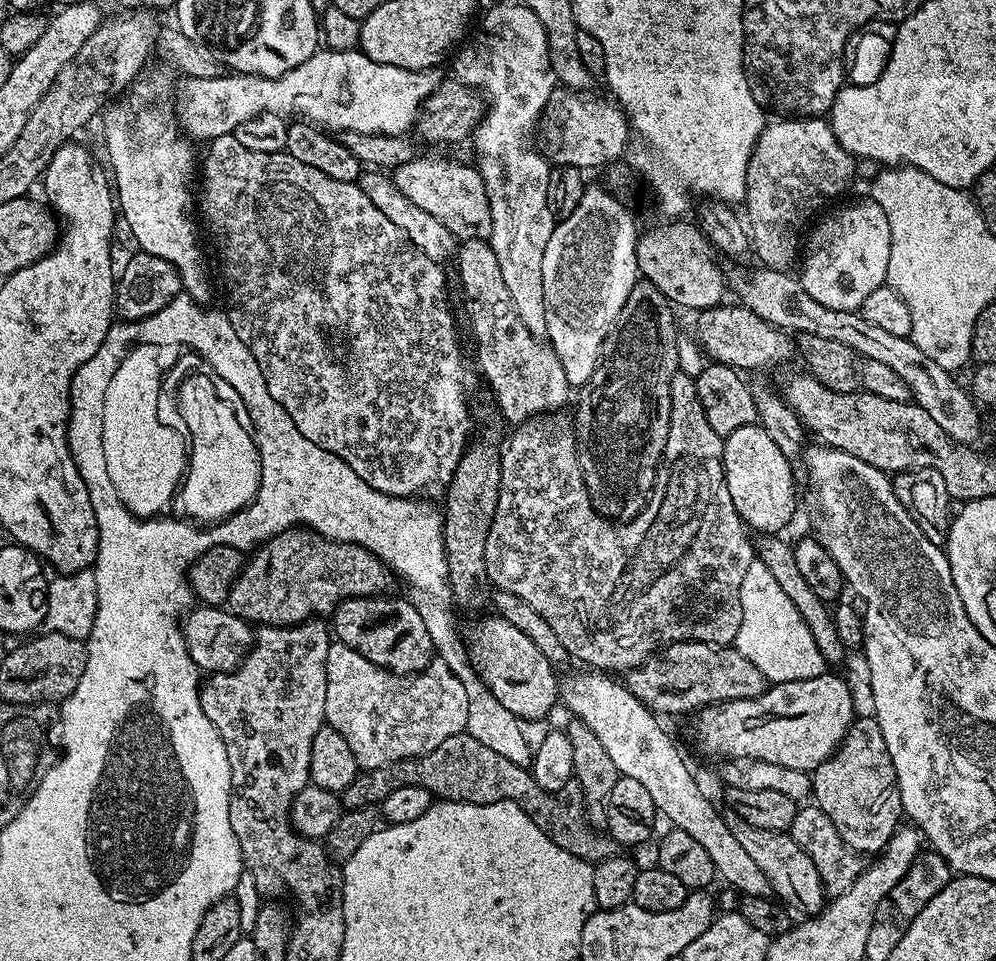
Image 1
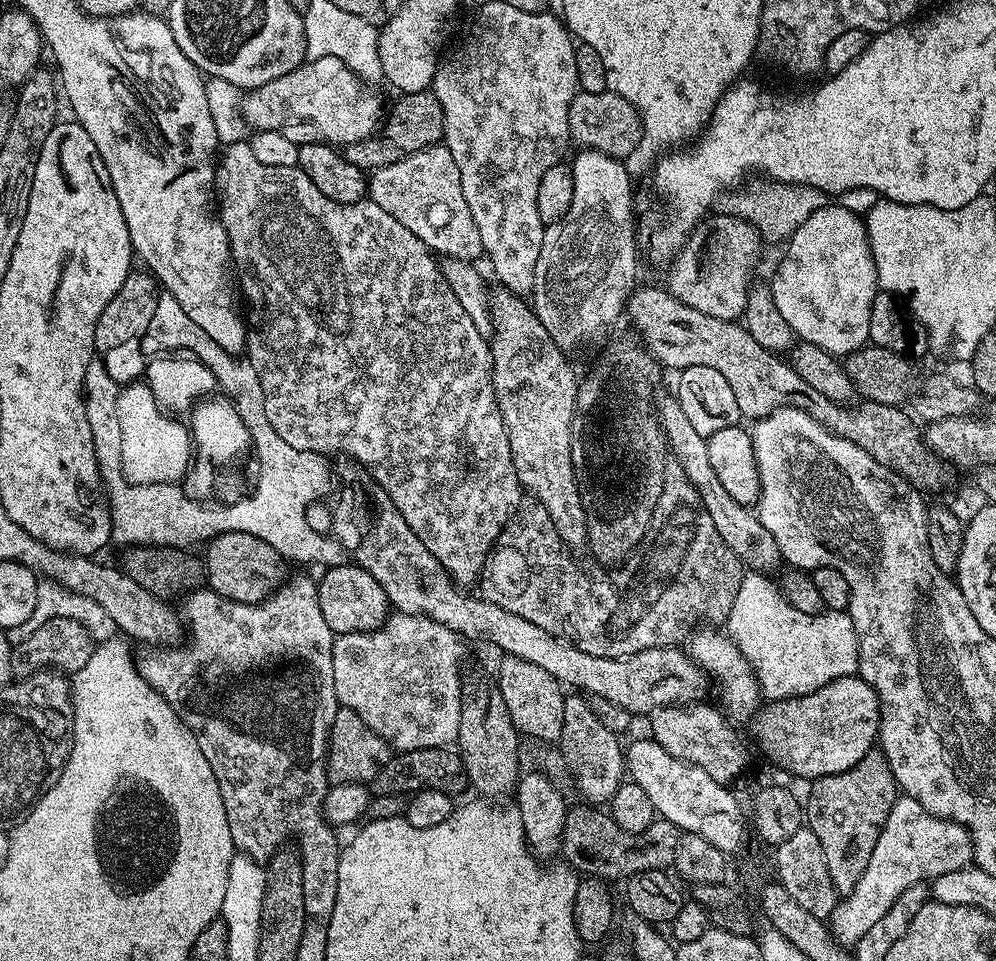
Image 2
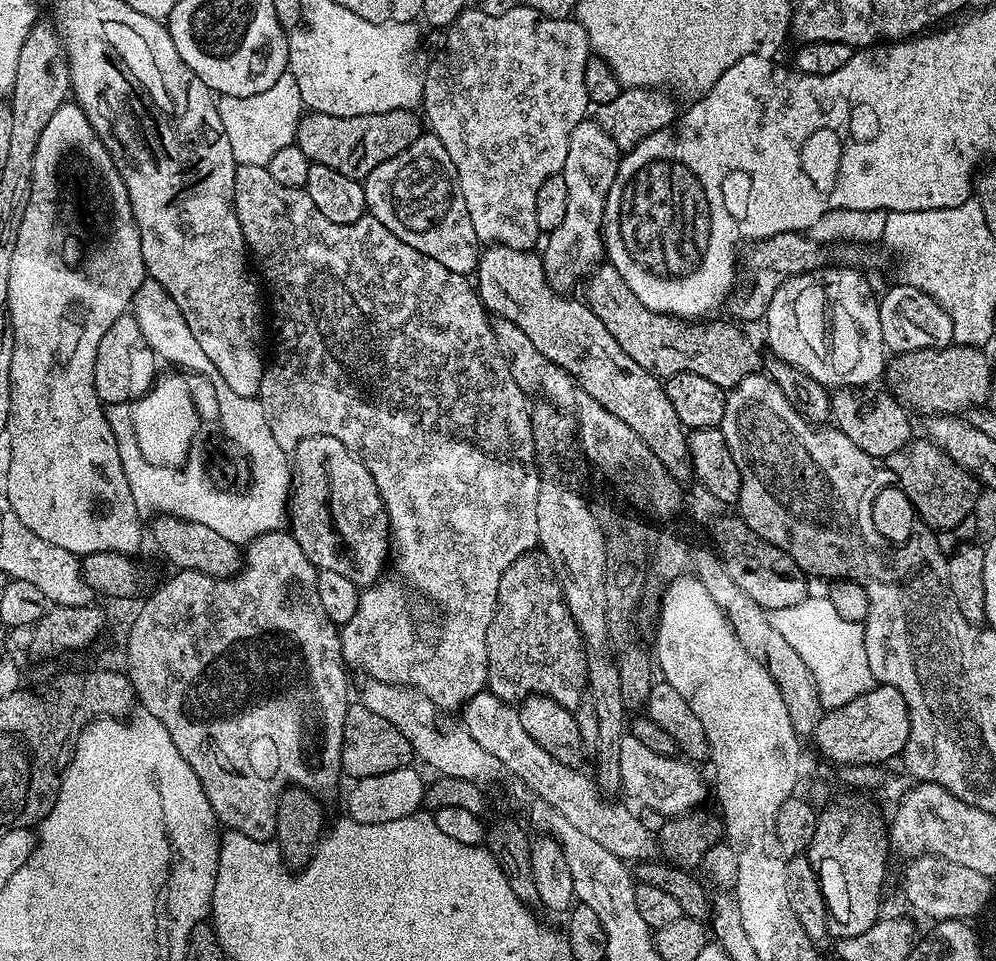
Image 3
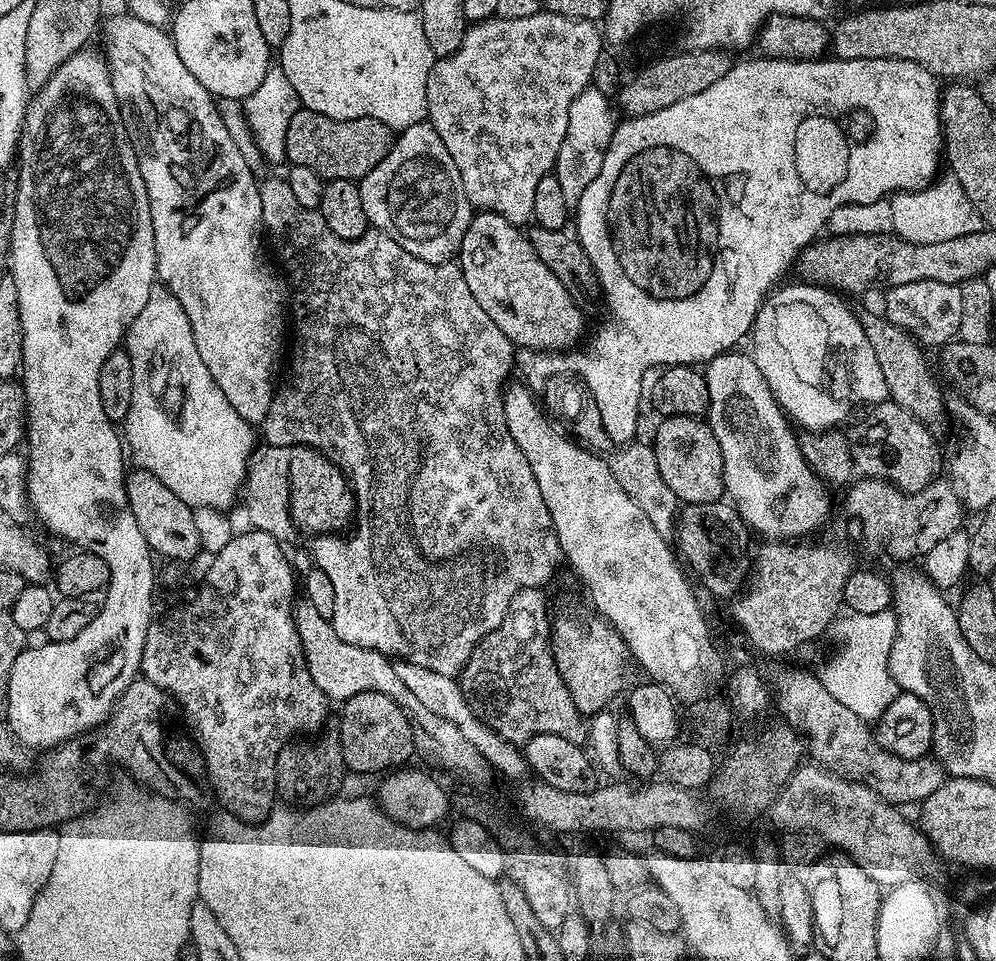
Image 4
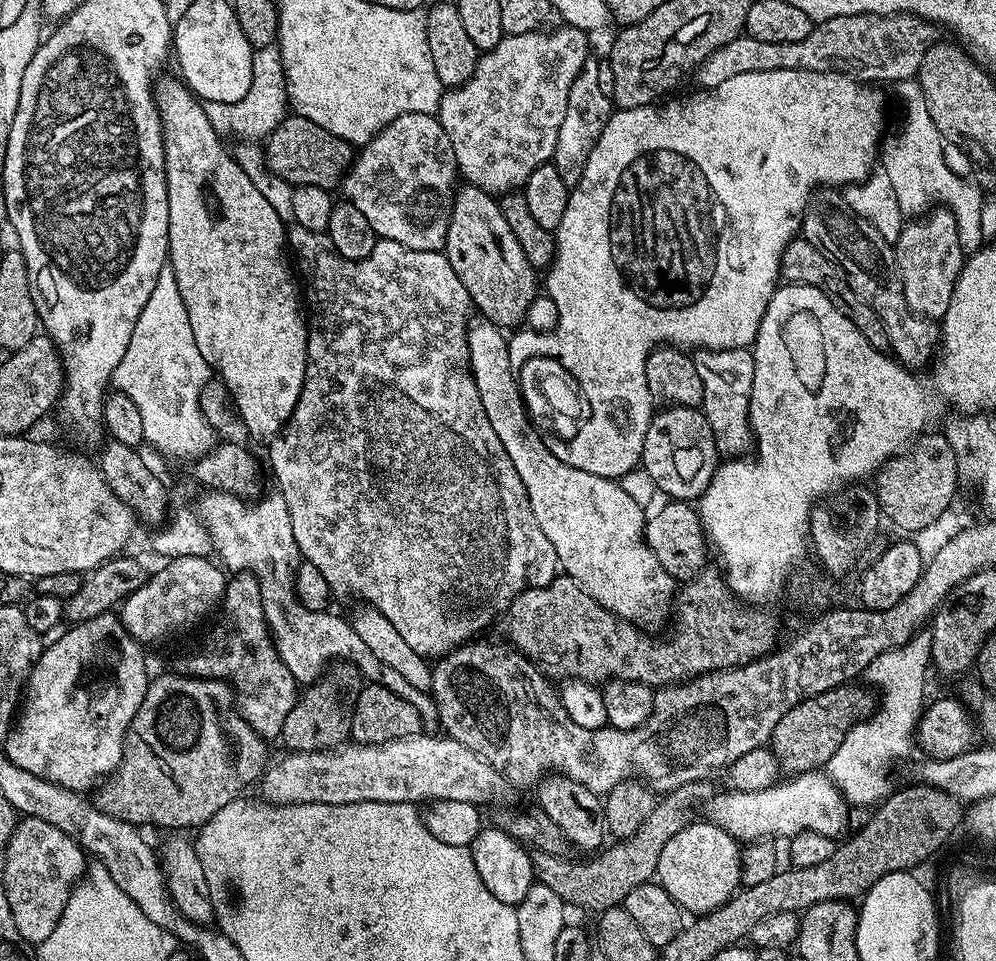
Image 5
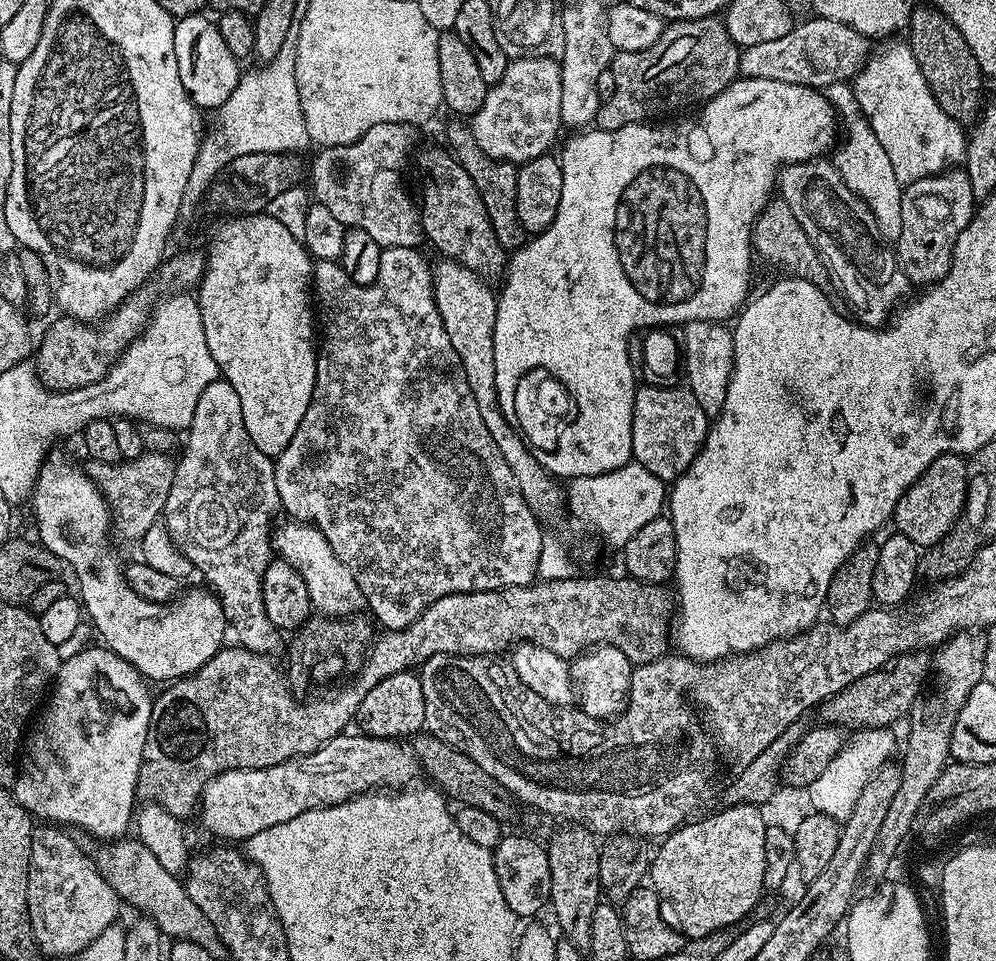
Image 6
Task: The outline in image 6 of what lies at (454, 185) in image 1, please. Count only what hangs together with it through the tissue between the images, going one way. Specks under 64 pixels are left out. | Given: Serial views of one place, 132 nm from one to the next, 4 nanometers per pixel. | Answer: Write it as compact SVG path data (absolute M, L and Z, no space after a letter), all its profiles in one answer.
M383 124L370 126L362 138L350 142L346 146L320 148L316 161L312 164L311 195L315 203L326 206L338 222L344 224L345 229L361 228L378 242L381 249L385 248L416 248L422 240L420 214L417 205L404 193L404 180L400 171L404 168L404 159L408 156L408 147L412 144L413 129L406 124Z

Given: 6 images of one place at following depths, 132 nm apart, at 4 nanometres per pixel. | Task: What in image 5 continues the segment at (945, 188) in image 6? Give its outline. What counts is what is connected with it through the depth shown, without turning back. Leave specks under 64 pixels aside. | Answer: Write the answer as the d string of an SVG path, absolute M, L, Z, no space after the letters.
M936 206L919 218L909 219L894 247L906 306L928 320L943 321L946 310L950 310L954 282L966 259L966 249L958 238L956 215L946 206Z

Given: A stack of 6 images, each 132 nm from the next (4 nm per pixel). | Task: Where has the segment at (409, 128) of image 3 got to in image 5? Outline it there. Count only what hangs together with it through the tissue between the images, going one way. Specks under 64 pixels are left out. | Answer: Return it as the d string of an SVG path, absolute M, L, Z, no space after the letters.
M288 114L266 137L267 168L290 185L322 186L332 190L343 181L354 159L353 145L342 138L314 126L310 118Z

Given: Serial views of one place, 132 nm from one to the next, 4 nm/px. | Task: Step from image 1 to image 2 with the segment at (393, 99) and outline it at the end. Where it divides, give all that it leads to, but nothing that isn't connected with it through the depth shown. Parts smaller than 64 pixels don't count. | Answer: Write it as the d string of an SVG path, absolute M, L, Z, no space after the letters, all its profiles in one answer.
M327 56L326 58L318 58L317 60L309 59L290 74L282 74L282 78L274 78L274 82L266 82L261 88L251 89L242 100L242 117L245 125L252 127L253 124L253 129L261 132L281 132L282 134L286 134L286 138L290 138L290 142L294 142L298 146L302 144L330 144L333 146L357 144L358 142L362 142L362 138L366 138L377 131L378 125L382 120L382 112L380 116L380 96L376 92L371 92L367 87L369 85L365 83L360 75L352 70L350 66L346 66L346 62L342 62L338 58Z

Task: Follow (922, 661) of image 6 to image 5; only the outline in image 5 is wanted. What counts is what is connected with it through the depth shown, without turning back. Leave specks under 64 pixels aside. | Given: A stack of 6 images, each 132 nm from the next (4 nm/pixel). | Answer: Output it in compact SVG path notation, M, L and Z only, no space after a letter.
M845 682L817 696L807 696L801 704L786 710L786 714L778 718L778 726L774 726L772 731L770 747L776 755L781 773L814 772L828 765L834 750L842 746L846 734L850 734L855 724L867 720L878 707L877 693L861 684Z

